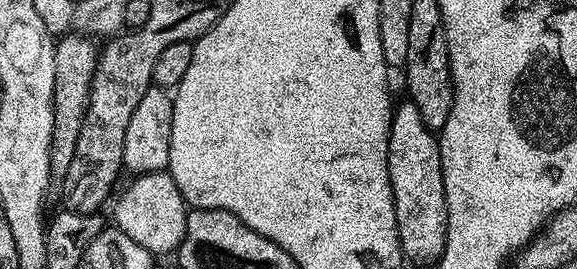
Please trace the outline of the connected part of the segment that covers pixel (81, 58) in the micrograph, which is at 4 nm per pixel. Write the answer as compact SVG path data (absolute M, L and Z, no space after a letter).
M66 33L56 40L55 87L53 89L53 128L49 149L49 177L53 181L64 180L71 157L75 153L85 106L89 103L89 82L93 79L94 65L97 63L98 48L93 48L94 40L76 33Z

